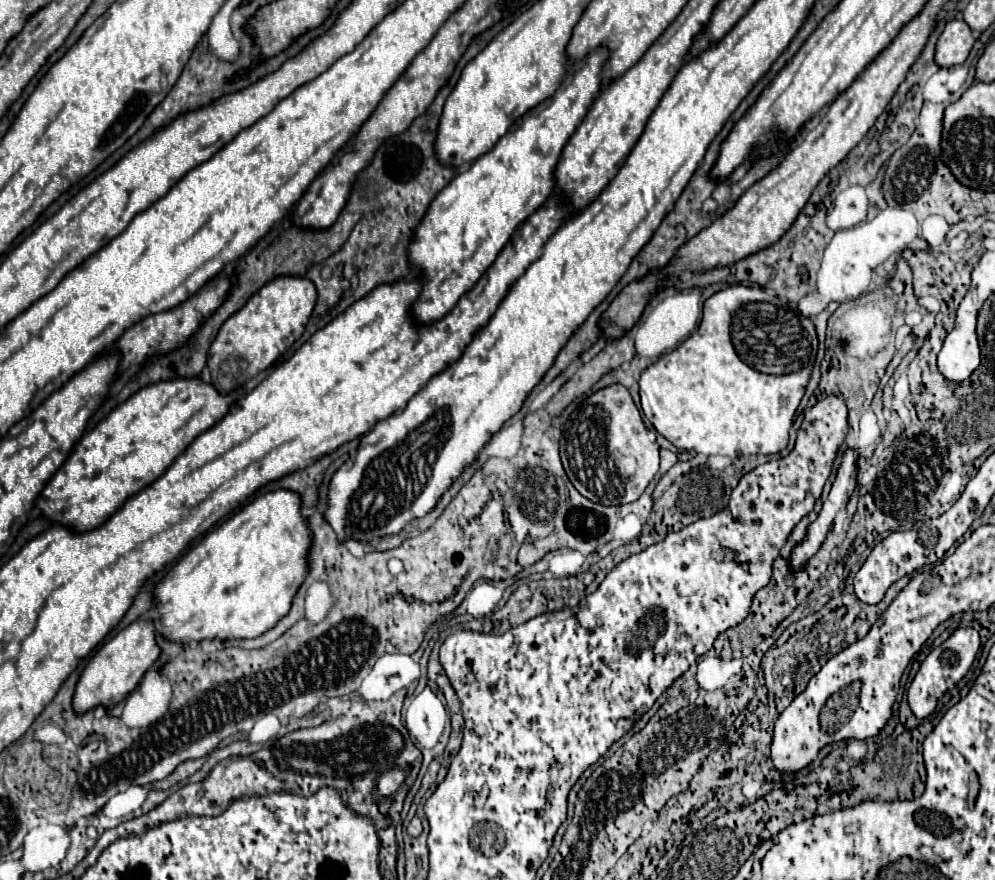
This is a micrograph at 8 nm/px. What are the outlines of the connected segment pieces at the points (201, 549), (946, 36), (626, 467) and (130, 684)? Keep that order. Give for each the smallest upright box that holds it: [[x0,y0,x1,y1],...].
[[154,489,310,645],[936,19,974,67],[560,385,660,507],[72,621,160,715]]

